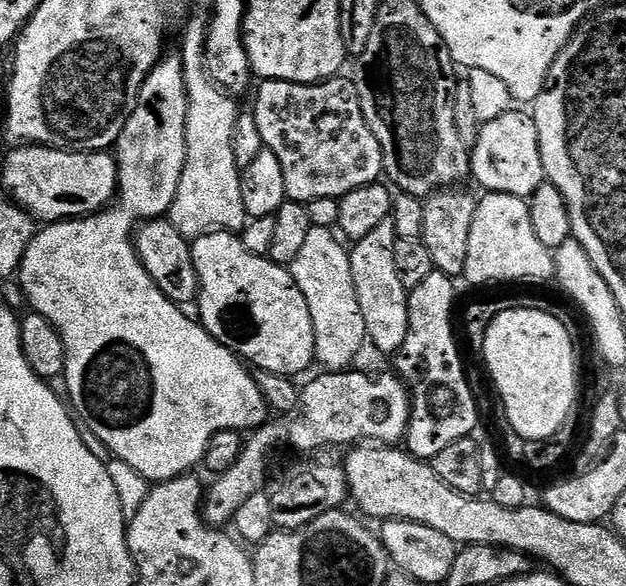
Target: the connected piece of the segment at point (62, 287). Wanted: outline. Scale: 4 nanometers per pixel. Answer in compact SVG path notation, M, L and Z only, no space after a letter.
M165 56L161 59L150 71L148 78L144 80L144 85L140 88L140 94L136 97L136 106L132 108L132 114L130 119L126 119L126 127L122 127L122 135L117 139L114 146L114 156L116 159L116 170L118 171L118 192L114 198L114 203L109 205L107 209L100 210L99 213L92 213L89 217L73 217L70 221L57 221L55 223L48 223L43 226L33 237L32 242L26 247L26 255L22 259L18 270L18 282L19 288L22 290L27 304L31 306L37 313L41 313L46 319L50 319L50 323L58 331L58 335L62 339L62 347L64 348L64 375L62 378L62 384L68 388L67 400L70 402L71 408L74 410L75 416L82 423L86 423L86 427L90 427L94 431L94 435L98 435L98 439L102 439L102 443L106 443L106 447L110 447L113 458L121 460L123 463L128 463L130 467L138 471L138 474L142 475L149 483L159 483L161 481L173 481L175 477L182 477L193 472L192 469L195 465L199 466L204 460L204 452L206 447L210 447L210 439L214 435L218 435L218 431L226 431L227 429L235 429L237 431L255 431L260 428L269 420L270 408L267 402L264 401L264 397L261 391L254 383L251 372L246 368L245 362L236 354L226 348L222 343L218 343L211 335L204 330L204 326L200 324L199 320L195 316L187 317L185 310L174 304L171 299L166 296L158 287L158 283L154 283L154 279L150 279L150 275L146 271L146 267L142 267L140 257L136 254L136 246L134 244L134 234L137 232L138 226L145 221L154 221L163 218L171 209L174 203L174 195L178 191L178 183L182 179L182 171L186 167L186 111L188 110L188 92L184 86L184 62L179 56L168 57Z

